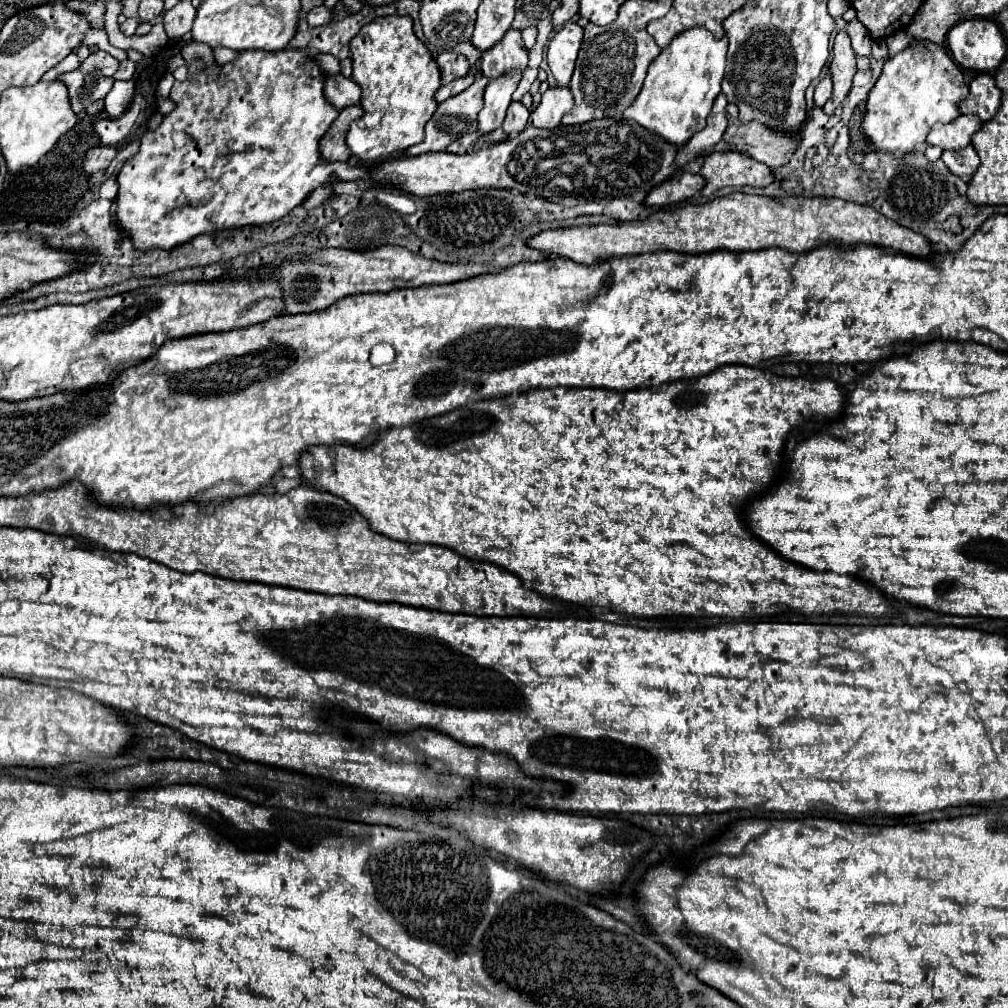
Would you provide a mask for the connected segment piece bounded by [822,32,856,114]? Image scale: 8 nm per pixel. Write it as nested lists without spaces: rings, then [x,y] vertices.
[[[838,32],[834,38],[834,50],[832,50],[832,64],[830,64],[830,74],[834,82],[834,92],[832,98],[824,104],[826,114],[834,114],[836,108],[844,102],[852,88],[852,78],[856,74],[856,52],[850,46],[850,36],[846,32]]]

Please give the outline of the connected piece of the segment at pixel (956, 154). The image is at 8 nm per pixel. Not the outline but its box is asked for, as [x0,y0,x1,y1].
[942,146,980,182]

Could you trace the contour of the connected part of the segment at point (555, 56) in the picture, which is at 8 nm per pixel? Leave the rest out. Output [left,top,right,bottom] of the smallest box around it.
[546,22,584,88]

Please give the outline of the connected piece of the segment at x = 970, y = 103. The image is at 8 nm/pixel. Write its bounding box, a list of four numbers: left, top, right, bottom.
[962,74,1002,122]

